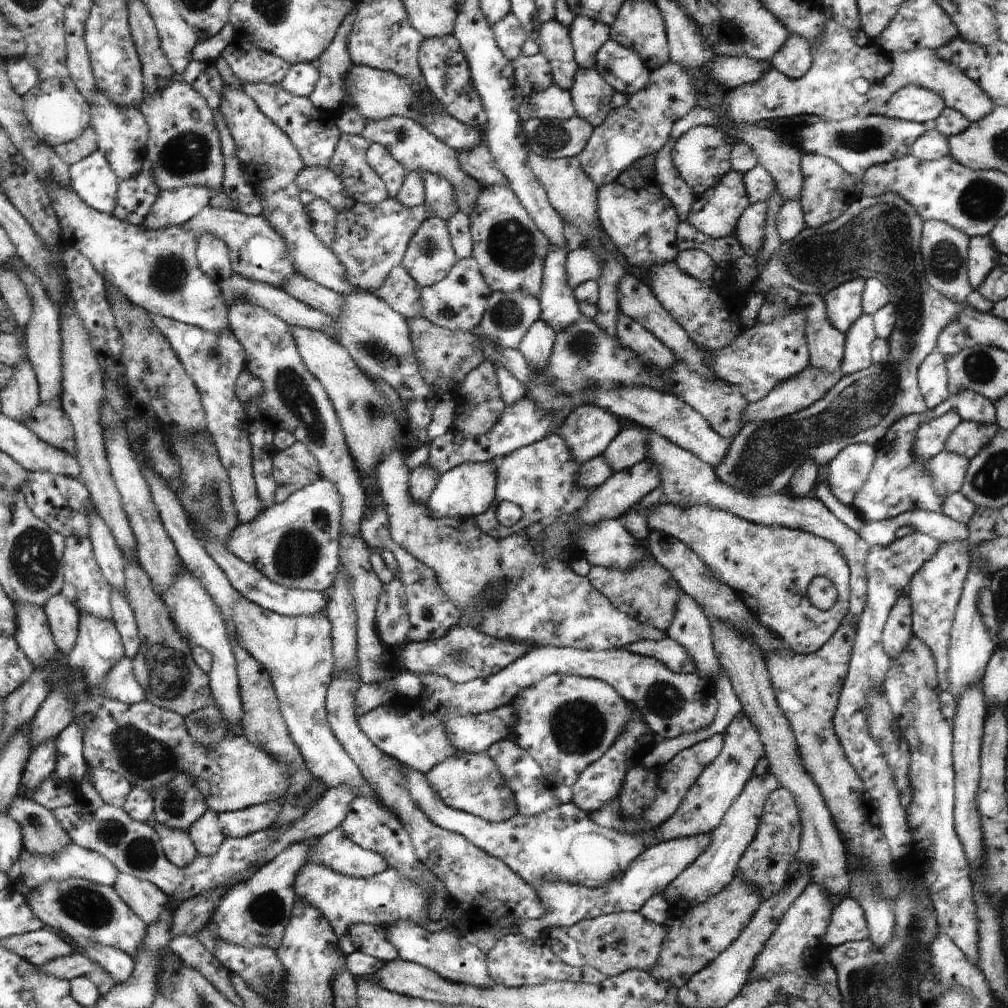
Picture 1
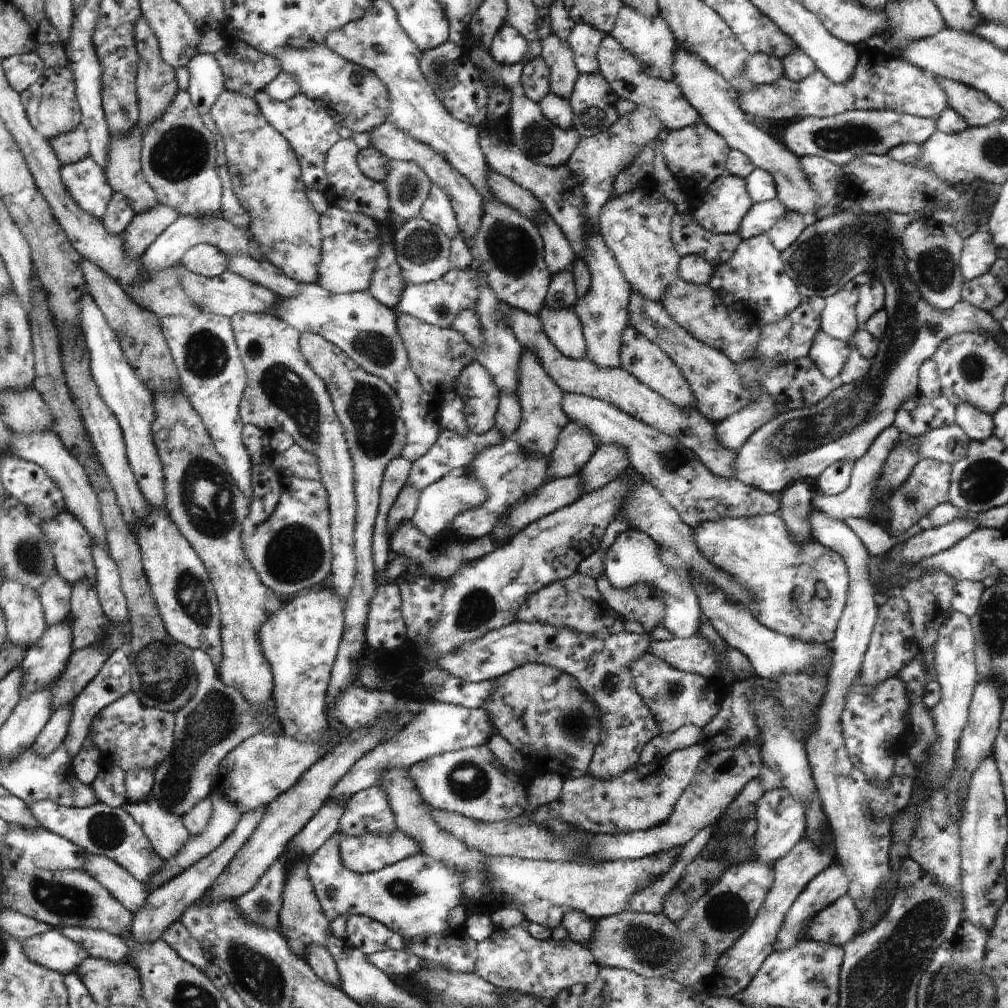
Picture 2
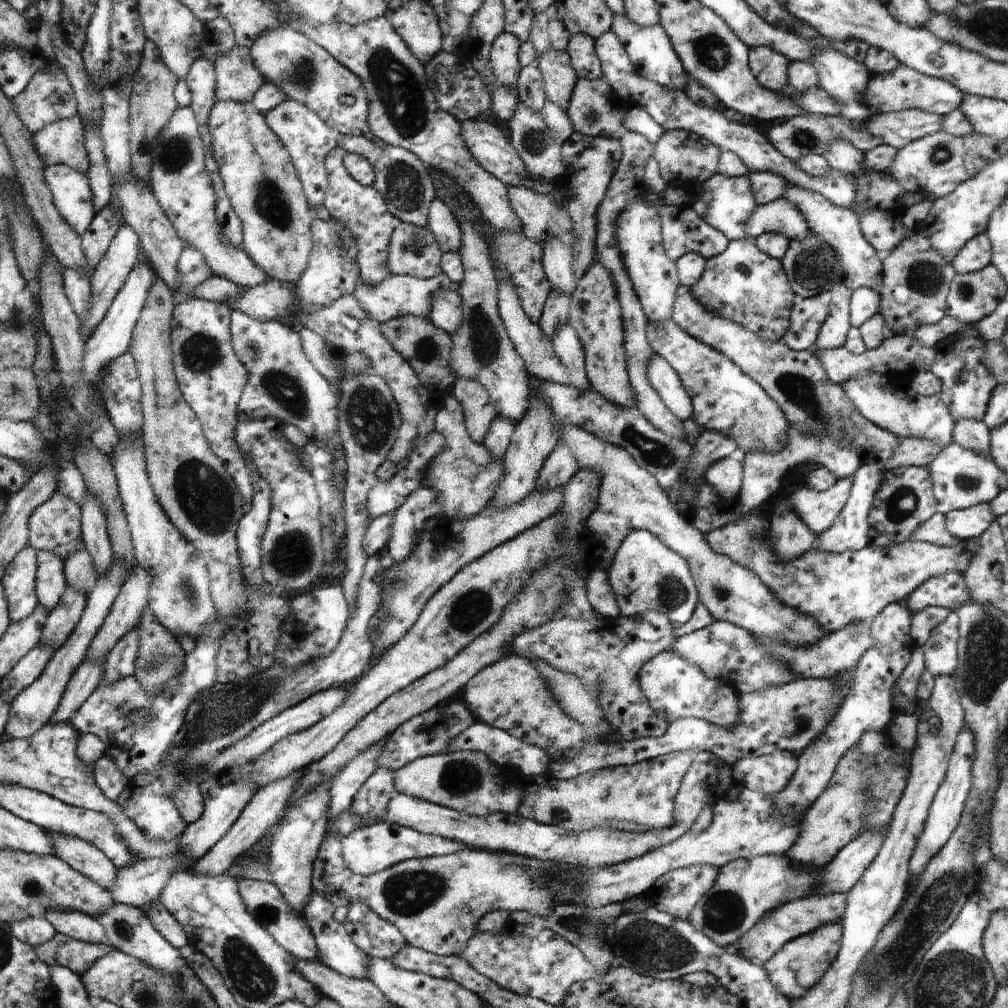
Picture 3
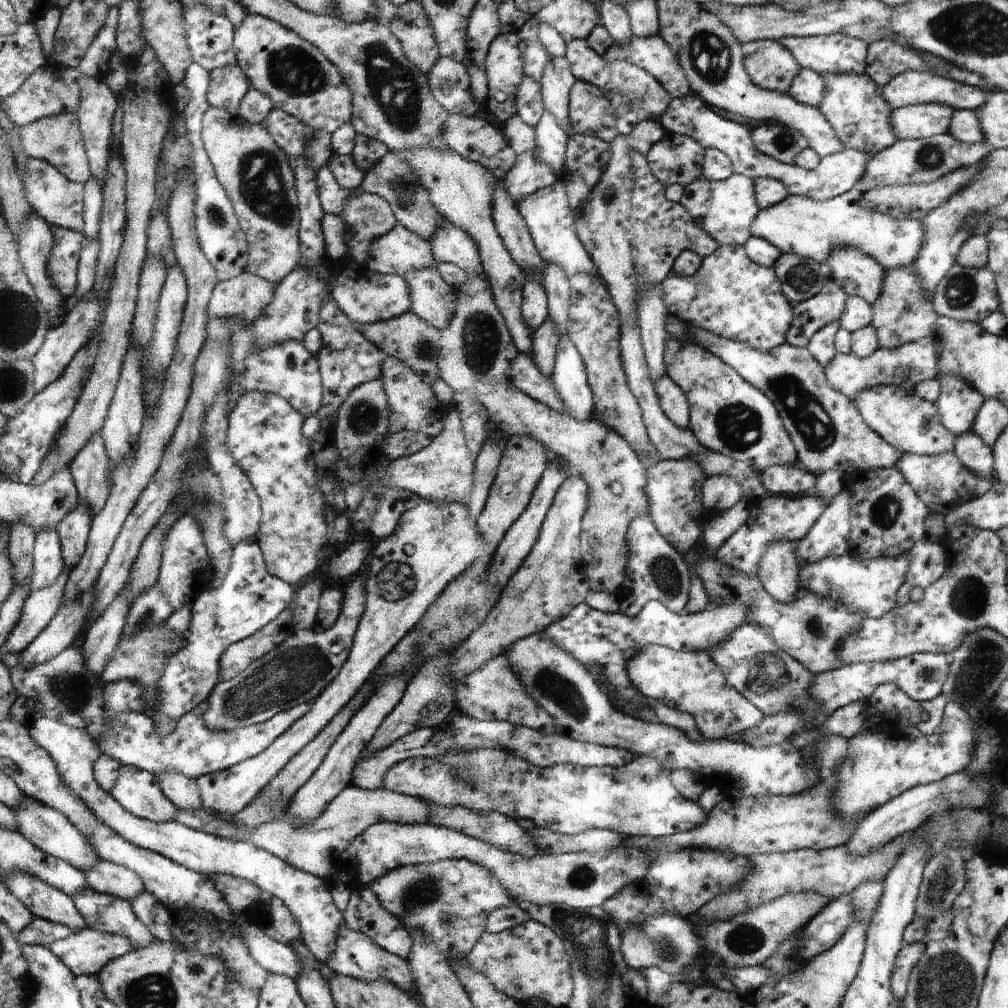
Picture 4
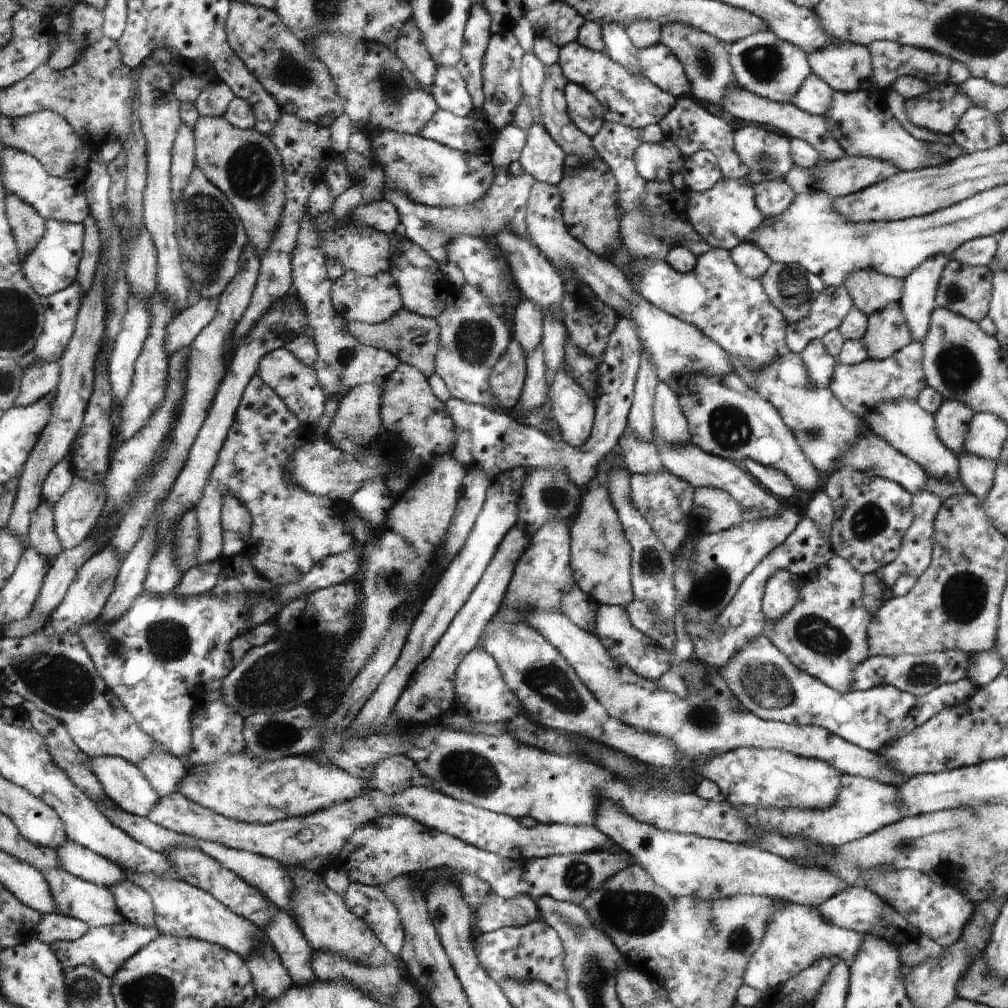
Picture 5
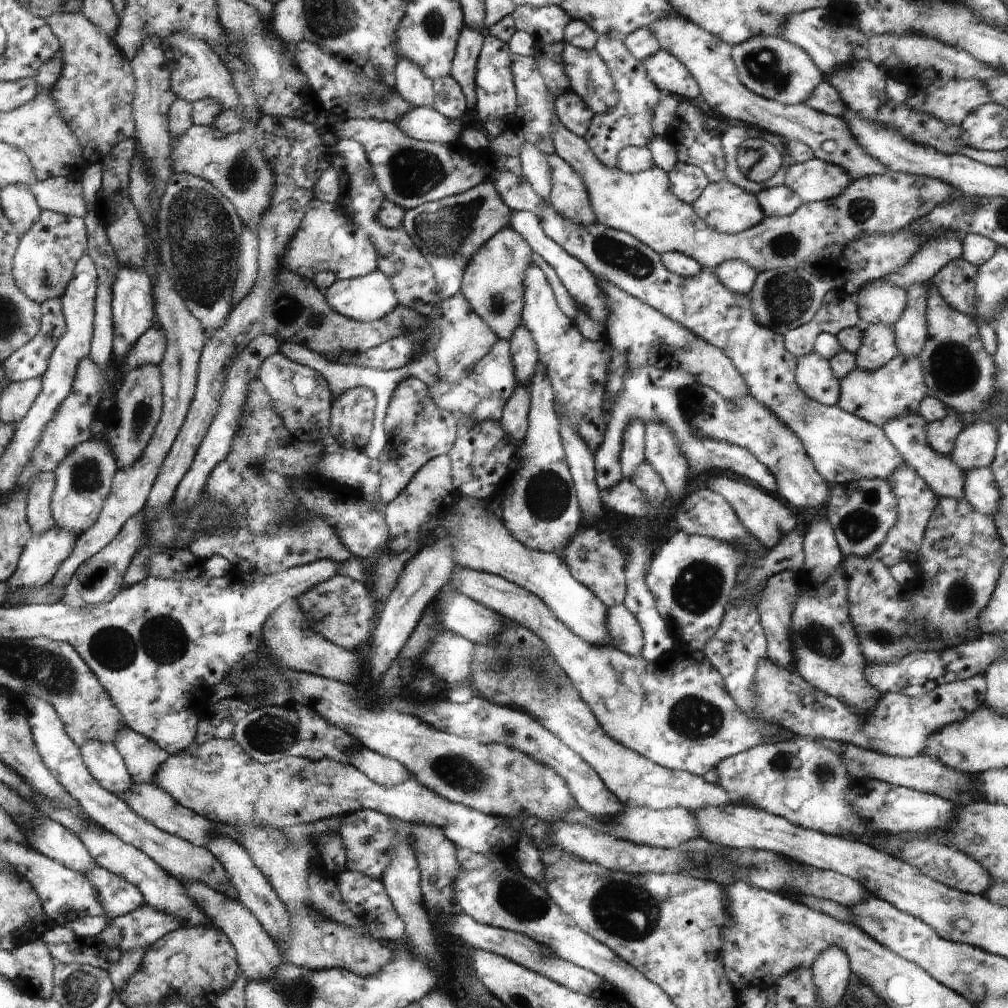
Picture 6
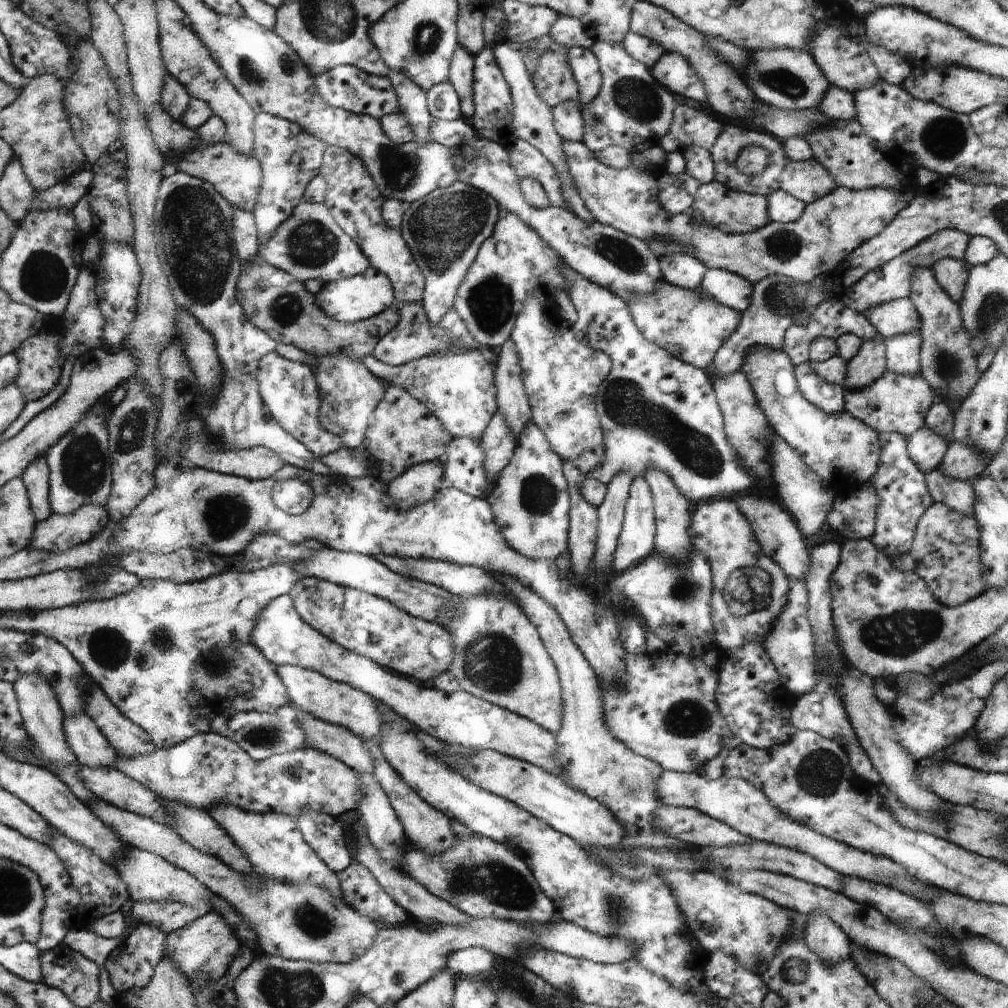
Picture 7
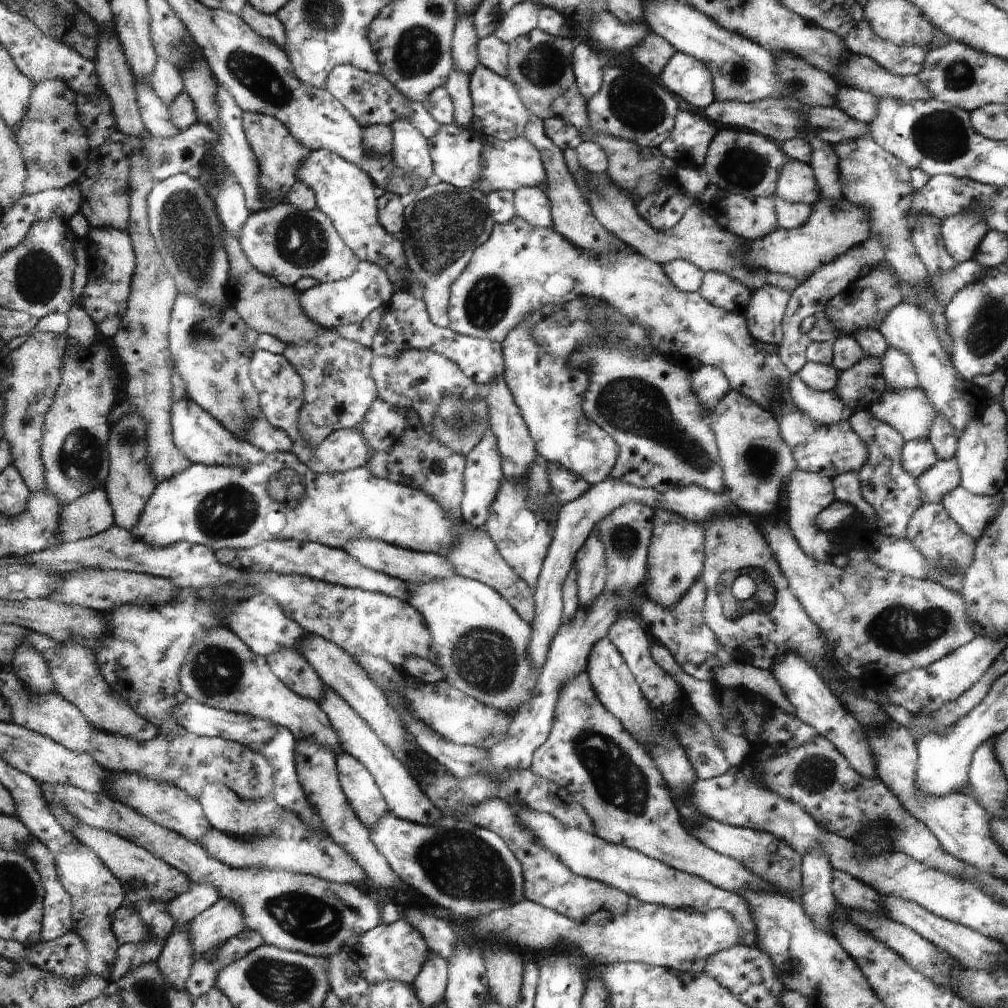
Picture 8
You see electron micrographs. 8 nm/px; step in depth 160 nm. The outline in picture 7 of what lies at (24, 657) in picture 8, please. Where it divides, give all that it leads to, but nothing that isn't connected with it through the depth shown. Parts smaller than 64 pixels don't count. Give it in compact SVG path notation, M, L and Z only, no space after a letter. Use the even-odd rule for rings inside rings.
M24 675L13 684L16 689L17 700L20 702L21 715L24 717L24 725L28 730L29 740L33 742L33 750L40 766L49 769L63 783L66 783L86 805L90 805L96 796L88 788L79 773L79 762L75 752L70 748L65 733L65 718L61 705L57 699L57 693L48 684L45 678L38 675Z

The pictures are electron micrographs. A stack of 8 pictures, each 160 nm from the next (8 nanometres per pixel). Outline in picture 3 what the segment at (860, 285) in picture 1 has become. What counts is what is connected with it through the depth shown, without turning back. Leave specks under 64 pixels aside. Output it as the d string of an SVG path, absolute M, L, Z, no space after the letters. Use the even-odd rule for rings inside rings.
M841 282L831 288L831 311L822 323L814 349L823 351L844 347L850 330L849 298L851 292Z

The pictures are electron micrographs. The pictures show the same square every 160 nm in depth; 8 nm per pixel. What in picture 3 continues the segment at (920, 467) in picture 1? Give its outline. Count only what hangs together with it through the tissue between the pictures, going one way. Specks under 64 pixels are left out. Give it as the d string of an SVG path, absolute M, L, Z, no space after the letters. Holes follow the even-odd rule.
M853 475L838 479L834 486L825 491L796 484L798 490L792 492L790 500L795 513L815 535L819 535L832 526L839 512L844 508L852 485Z

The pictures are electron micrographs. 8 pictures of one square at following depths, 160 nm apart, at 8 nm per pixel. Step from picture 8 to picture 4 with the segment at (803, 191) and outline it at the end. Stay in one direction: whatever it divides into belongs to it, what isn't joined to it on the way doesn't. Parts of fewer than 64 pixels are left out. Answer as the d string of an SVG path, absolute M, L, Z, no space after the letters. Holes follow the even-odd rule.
M950 133L932 135L923 139L898 139L888 148L874 153L857 187L863 191L890 185L930 184L962 167L974 167L992 151L985 140L968 144L956 140Z

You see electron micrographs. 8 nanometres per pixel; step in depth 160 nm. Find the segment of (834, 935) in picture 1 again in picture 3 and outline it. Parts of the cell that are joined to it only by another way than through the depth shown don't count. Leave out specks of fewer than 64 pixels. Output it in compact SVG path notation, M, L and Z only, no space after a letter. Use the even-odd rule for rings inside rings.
M830 893L827 895L814 894L800 899L788 900L786 904L777 906L767 914L746 935L743 935L730 948L738 952L744 959L751 960L757 965L763 965L773 958L786 943L796 940L799 936L808 934L822 925L841 922L845 913L847 896L845 893Z

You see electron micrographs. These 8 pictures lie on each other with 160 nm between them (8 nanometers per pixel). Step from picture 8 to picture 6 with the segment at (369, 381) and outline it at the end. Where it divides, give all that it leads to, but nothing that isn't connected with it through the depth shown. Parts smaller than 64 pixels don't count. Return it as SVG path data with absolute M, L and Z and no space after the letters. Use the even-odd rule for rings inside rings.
M354 387L334 397L330 432L338 444L364 451L374 418L374 394L366 387Z

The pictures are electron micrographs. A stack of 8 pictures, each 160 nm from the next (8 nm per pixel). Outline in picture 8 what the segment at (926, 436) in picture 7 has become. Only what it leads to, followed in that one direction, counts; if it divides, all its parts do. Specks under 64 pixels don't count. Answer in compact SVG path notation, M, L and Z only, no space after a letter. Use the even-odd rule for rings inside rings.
M928 438L905 442L900 452L900 466L908 476L918 478L938 462L934 446Z

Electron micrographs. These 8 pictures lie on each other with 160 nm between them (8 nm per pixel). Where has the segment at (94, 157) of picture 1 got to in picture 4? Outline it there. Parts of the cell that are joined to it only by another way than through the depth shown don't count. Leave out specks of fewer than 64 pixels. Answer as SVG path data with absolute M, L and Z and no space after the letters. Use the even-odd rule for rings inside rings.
M31 158L27 165L27 176L22 179L27 199L32 210L49 225L62 227L83 234L85 185L71 181L49 162Z

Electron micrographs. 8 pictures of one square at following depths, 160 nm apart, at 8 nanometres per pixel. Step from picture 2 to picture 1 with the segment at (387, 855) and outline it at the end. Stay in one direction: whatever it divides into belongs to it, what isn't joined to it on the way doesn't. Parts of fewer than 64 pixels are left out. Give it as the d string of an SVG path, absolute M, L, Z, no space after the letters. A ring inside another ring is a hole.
M340 827L320 836L311 848L310 863L326 866L348 877L368 879L390 868L385 857L356 845Z

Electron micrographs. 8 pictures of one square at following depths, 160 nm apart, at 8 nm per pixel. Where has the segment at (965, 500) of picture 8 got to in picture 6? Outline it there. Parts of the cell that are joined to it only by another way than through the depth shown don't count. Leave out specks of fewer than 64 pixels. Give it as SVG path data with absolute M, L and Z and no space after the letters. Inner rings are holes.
M911 414L889 420L882 430L894 448L897 448L905 464L912 467L939 498L950 497L962 500L965 495L964 471L951 459L950 455L943 455L931 447L926 436L926 426L927 422L922 415Z

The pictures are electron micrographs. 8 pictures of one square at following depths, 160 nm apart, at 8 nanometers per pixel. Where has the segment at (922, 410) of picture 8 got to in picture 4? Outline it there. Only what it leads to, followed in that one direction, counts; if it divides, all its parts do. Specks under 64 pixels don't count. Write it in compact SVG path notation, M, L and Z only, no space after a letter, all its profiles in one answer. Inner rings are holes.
M932 336L924 337L896 348L879 347L872 354L859 357L854 353L836 353L825 366L824 372L829 385L849 399L865 388L883 384L895 384L905 389L914 389L922 381L938 378L937 352Z

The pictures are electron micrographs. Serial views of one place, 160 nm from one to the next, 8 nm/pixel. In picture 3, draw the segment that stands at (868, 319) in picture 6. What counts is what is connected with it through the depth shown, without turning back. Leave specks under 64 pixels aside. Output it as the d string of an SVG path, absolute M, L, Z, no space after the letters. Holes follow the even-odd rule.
M788 184L785 186L785 198L797 205L797 209L803 214L808 223L810 232L826 241L830 248L835 250L836 260L842 265L845 272L840 282L854 290L860 287L875 288L876 282L882 278L882 256L866 240L861 231L861 222L857 214L850 209L845 209L829 200L821 194L806 190L800 185Z

